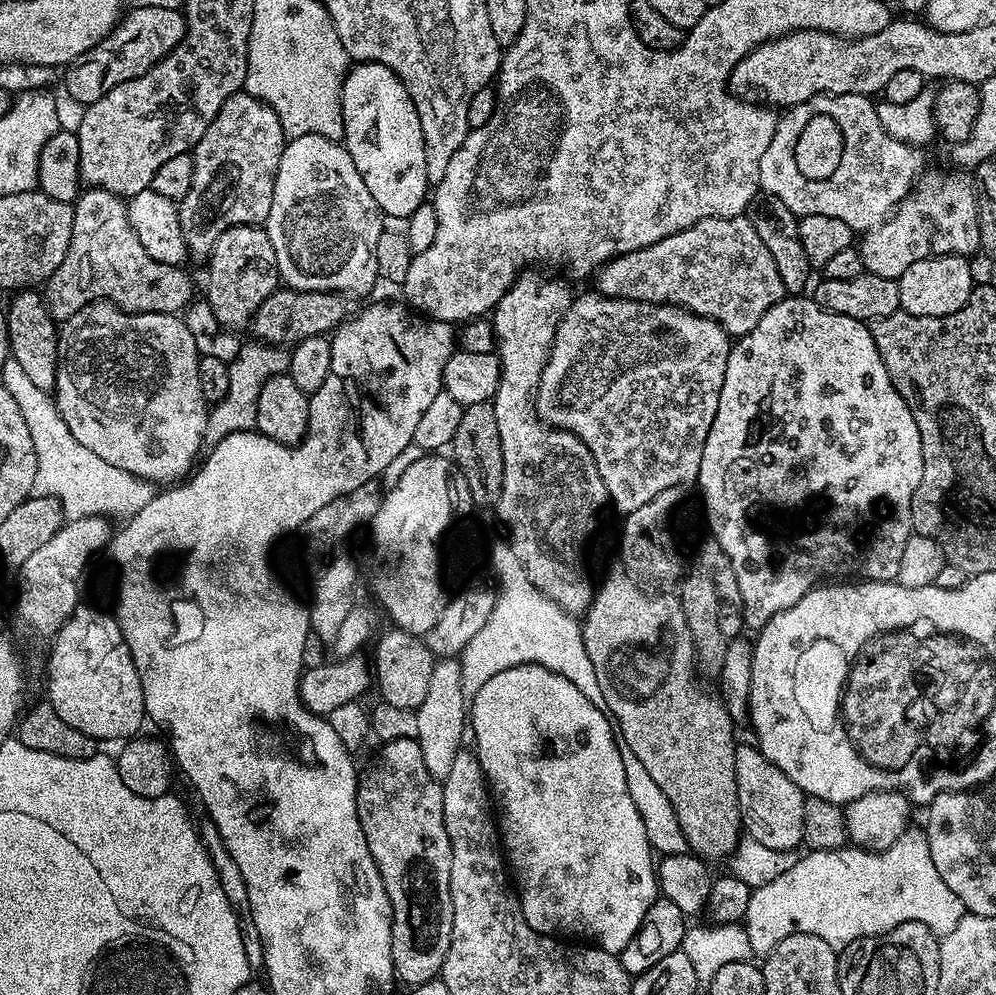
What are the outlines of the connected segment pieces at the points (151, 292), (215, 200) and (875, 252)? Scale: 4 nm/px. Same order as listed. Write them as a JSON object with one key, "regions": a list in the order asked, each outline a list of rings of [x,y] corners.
{"regions":[[[[88,188],[76,197],[72,213],[74,230],[70,234],[70,246],[66,250],[66,258],[62,258],[62,266],[54,270],[54,274],[42,288],[44,302],[53,320],[57,322],[69,320],[87,304],[94,304],[105,298],[129,314],[133,312],[183,313],[183,308],[192,300],[191,278],[184,274],[183,267],[163,264],[150,258],[150,254],[146,254],[146,248],[138,242],[138,236],[134,234],[134,226],[130,226],[128,205],[121,197],[101,188]]],[[[243,90],[235,92],[226,102],[222,102],[222,110],[210,122],[206,134],[192,149],[193,184],[186,195],[178,202],[180,225],[184,235],[184,245],[194,257],[207,257],[212,251],[214,242],[226,231],[239,224],[263,225],[270,214],[270,202],[274,202],[274,178],[278,174],[278,162],[282,158],[282,150],[286,143],[286,133],[278,122],[278,114],[258,98]]],[[[955,171],[945,180],[932,176],[924,185],[921,183],[914,194],[896,205],[883,224],[859,237],[858,251],[865,273],[899,281],[906,266],[914,266],[928,256],[971,257],[980,241],[977,185],[969,177],[968,181],[963,171]]]]}

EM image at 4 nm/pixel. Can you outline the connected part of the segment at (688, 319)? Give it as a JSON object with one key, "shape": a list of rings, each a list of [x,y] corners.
{"shape":[[[577,295],[560,319],[560,325],[556,327],[556,337],[536,387],[534,411],[545,424],[574,433],[588,447],[598,466],[598,474],[602,474],[609,501],[613,505],[616,503],[620,514],[627,514],[658,497],[662,490],[696,484],[702,466],[702,446],[706,446],[706,434],[710,434],[710,426],[714,426],[714,414],[718,414],[718,398],[722,394],[722,378],[726,378],[726,362],[732,344],[721,324],[716,324],[704,316],[695,316],[687,308],[669,303],[645,304],[643,300],[620,300],[617,296],[591,295]]]}

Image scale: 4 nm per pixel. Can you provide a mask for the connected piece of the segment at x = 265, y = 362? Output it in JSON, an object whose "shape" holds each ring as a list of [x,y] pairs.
{"shape":[[[251,342],[240,352],[240,357],[229,363],[230,386],[226,389],[226,396],[211,405],[206,430],[204,431],[203,447],[212,449],[222,438],[226,438],[235,432],[246,432],[256,427],[256,411],[258,410],[258,398],[260,388],[272,376],[287,373],[289,353],[283,347],[265,344],[263,342]]]}

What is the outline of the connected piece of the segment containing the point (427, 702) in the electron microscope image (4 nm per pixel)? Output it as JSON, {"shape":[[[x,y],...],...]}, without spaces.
{"shape":[[[437,659],[434,663],[434,674],[430,674],[430,691],[426,694],[426,699],[422,701],[422,706],[415,709],[416,732],[414,739],[422,750],[422,762],[426,770],[435,780],[443,781],[453,765],[454,756],[462,750],[460,739],[466,736],[466,697],[462,686],[462,674],[460,673],[459,659]]]}

